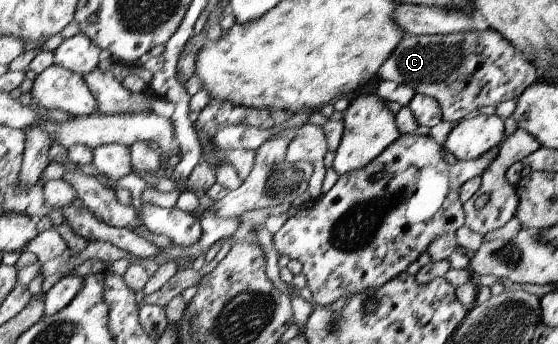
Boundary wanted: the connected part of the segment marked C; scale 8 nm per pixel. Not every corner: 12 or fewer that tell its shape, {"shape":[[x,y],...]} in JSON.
{"shape":[[492,29],[405,35],[377,75],[443,121],[515,99],[538,69]]}

